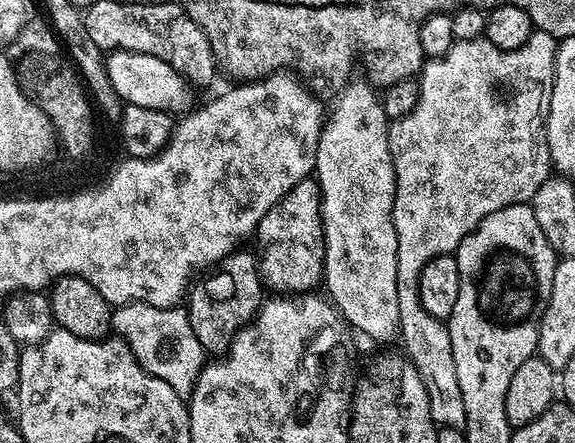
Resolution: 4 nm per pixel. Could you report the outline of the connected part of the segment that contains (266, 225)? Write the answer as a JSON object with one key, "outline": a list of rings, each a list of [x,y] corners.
{"outline":[[[313,176],[305,177],[284,199],[280,199],[260,219],[256,230],[258,237],[258,274],[262,277],[263,286],[267,290],[275,289],[278,295],[306,295],[323,284],[326,271],[326,240],[324,239],[324,227],[322,226],[322,188],[318,186]]]}

